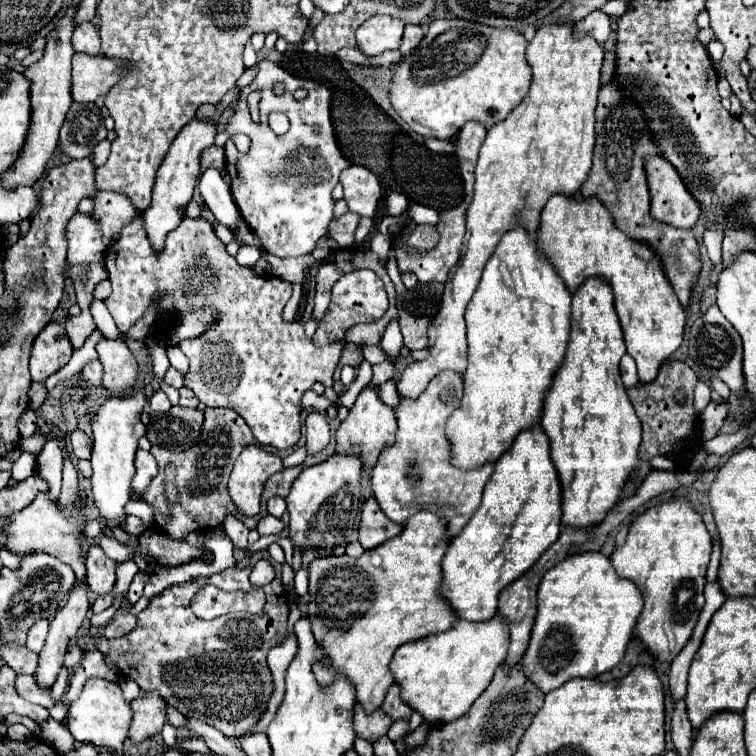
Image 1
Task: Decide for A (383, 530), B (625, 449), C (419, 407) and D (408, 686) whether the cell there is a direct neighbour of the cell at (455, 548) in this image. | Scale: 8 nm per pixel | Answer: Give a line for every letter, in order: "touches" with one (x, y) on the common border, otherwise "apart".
A: apart
B: touches (556, 470)
C: touches (480, 501)
D: touches (479, 620)

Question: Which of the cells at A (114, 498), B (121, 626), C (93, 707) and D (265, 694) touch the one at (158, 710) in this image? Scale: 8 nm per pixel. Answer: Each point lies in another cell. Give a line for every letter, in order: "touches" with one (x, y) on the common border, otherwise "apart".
A: apart
B: apart
C: touches (132, 718)
D: touches (159, 693)

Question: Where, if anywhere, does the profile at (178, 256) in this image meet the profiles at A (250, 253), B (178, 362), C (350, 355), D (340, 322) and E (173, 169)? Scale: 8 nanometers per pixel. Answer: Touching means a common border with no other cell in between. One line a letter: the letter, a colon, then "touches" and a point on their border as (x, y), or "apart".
A: touches (240, 264)
B: touches (186, 358)
C: touches (341, 352)
D: touches (325, 344)
E: touches (172, 230)

